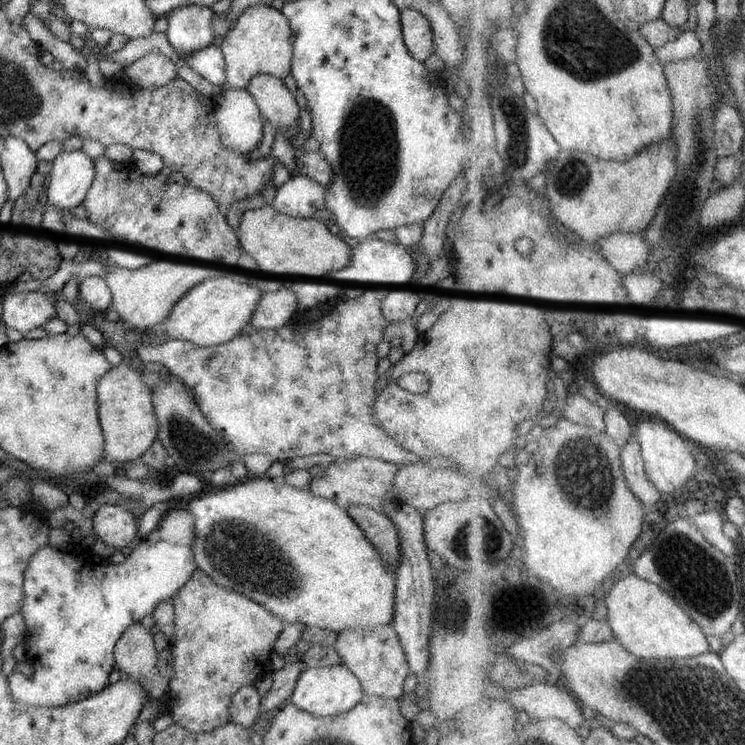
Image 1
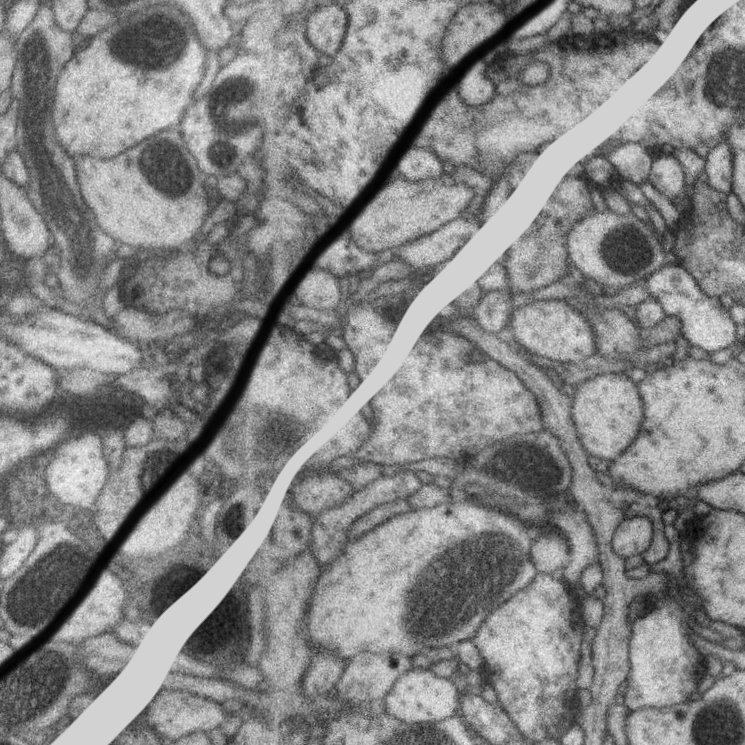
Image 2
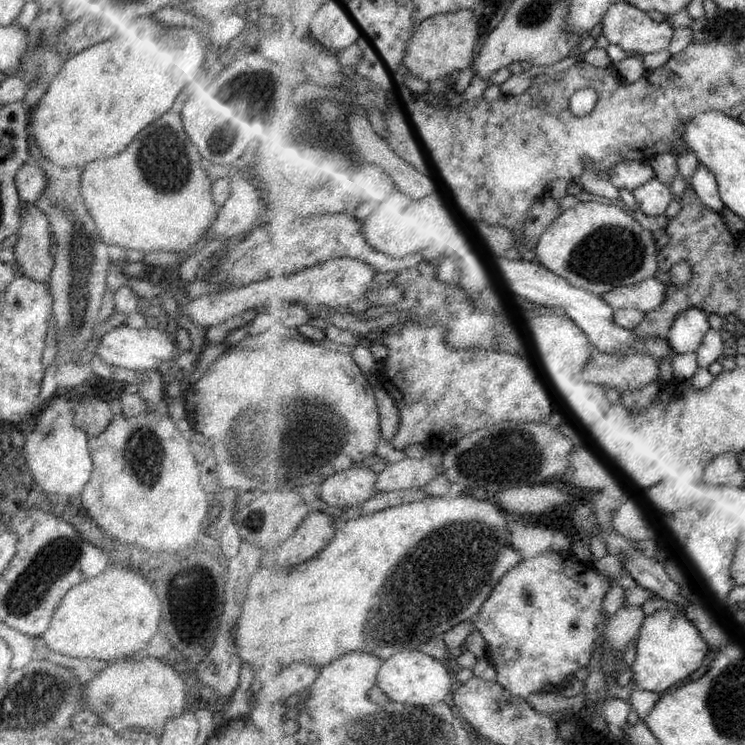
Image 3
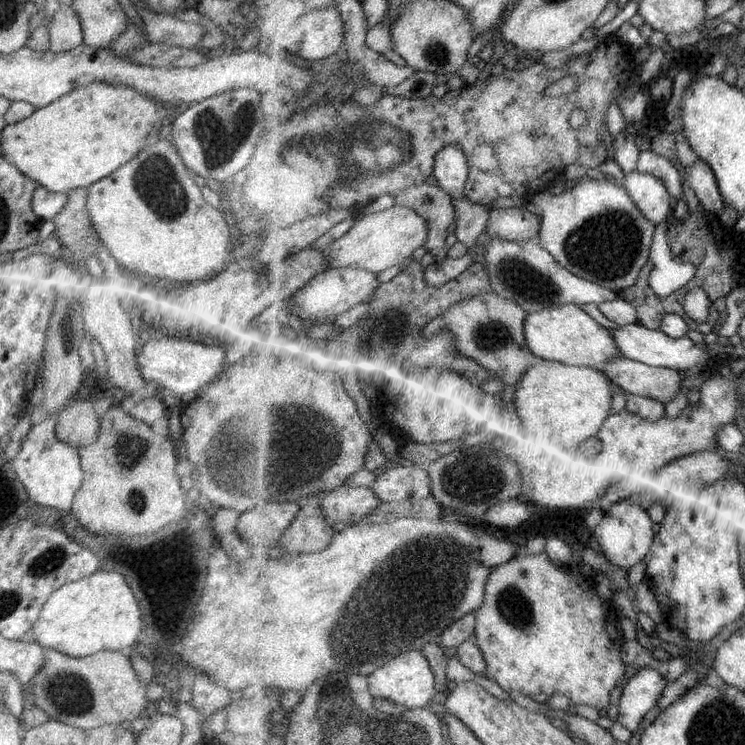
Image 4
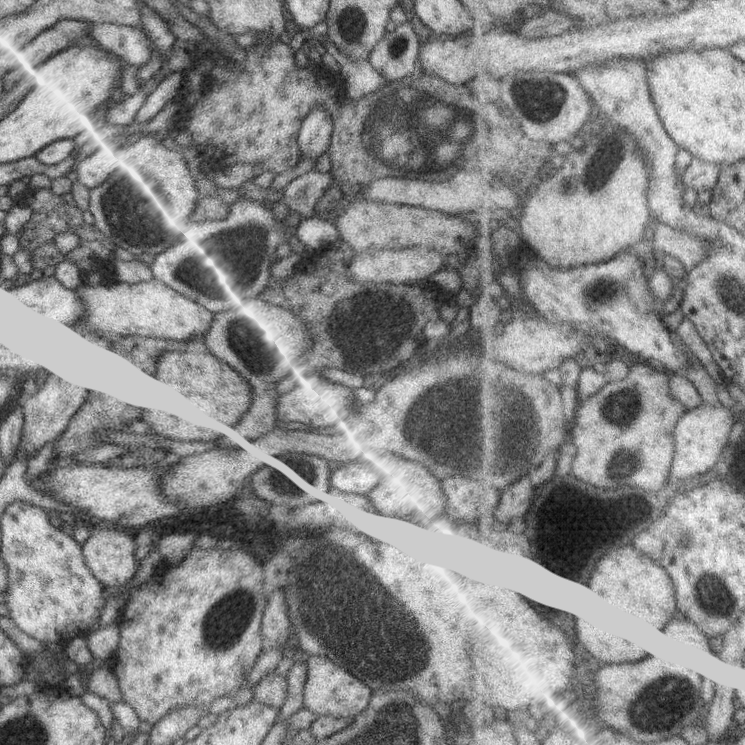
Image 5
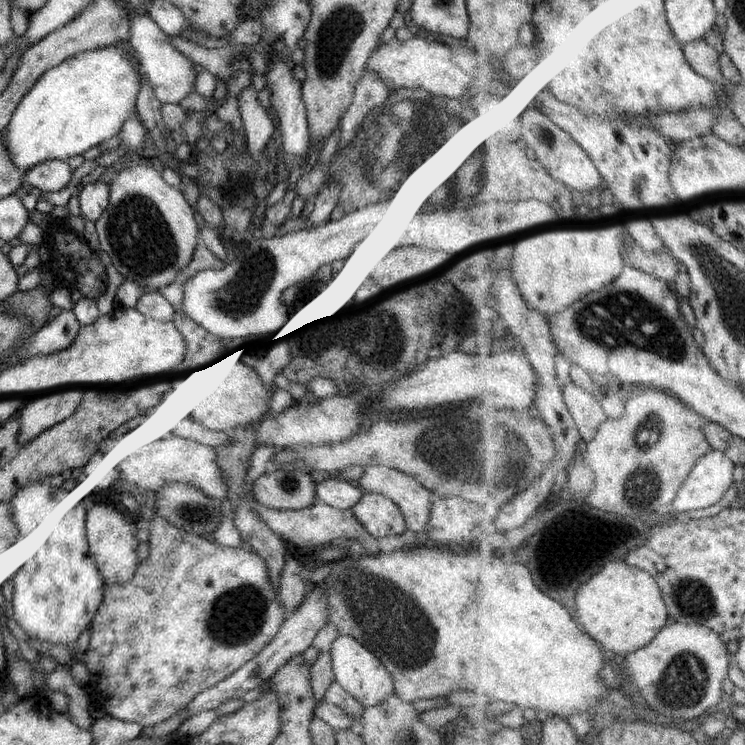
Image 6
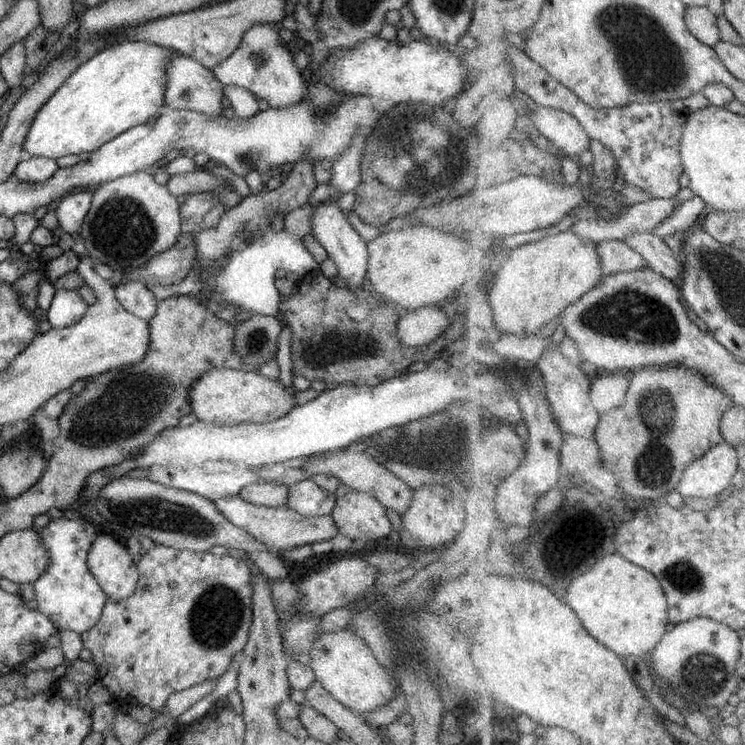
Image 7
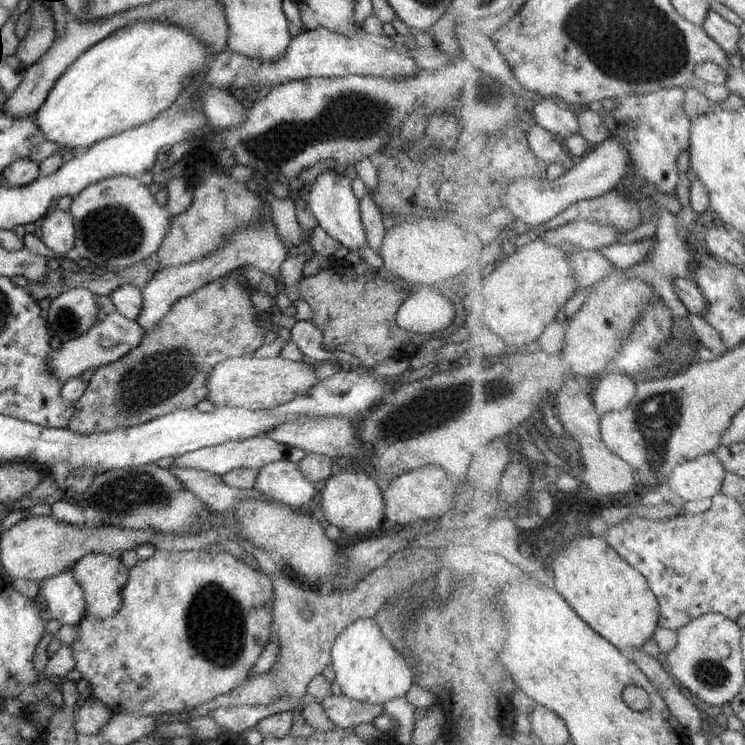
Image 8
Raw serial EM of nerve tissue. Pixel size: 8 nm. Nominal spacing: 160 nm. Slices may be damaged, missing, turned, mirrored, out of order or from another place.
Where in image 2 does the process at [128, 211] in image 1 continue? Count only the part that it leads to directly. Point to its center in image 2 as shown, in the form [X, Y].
[535, 239]

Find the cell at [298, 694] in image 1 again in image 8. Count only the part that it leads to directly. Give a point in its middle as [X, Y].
[367, 667]

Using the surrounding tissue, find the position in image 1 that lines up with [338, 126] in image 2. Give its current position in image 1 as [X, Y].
[410, 129]

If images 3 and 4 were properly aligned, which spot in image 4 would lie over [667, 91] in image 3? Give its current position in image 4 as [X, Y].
[689, 67]

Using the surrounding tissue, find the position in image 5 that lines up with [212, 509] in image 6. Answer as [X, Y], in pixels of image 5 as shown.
[209, 513]

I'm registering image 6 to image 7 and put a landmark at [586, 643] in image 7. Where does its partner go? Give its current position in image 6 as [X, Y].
[582, 636]

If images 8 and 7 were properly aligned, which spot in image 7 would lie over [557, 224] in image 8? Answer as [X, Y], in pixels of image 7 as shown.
[561, 227]

